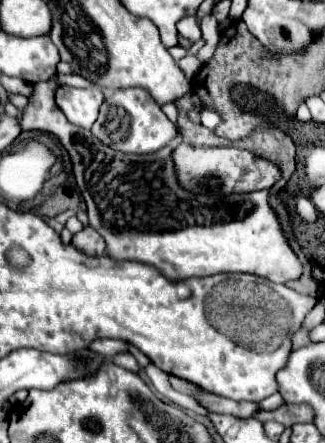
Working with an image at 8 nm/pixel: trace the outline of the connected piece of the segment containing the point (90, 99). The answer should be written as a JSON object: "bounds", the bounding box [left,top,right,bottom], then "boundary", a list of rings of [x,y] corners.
{"bounds":[55,87,103,129],"boundary":[[[57,87],[55,101],[71,123],[91,129],[91,125],[97,121],[103,93],[97,87]]]}

